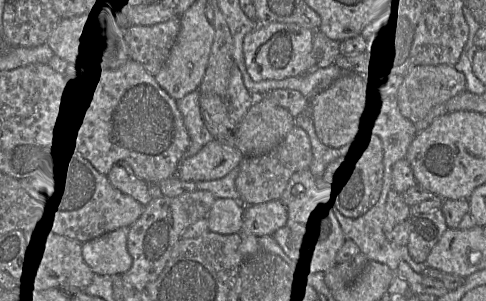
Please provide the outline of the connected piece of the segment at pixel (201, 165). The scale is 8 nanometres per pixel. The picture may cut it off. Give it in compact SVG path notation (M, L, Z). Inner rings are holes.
M213 139L196 154L183 157L176 177L183 181L219 179L239 166L243 157L236 146L228 146Z

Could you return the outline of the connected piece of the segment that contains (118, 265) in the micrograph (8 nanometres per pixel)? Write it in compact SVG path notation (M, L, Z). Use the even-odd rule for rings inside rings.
M121 227L96 237L83 244L85 262L95 274L122 275L132 265L132 257L127 249L129 227Z

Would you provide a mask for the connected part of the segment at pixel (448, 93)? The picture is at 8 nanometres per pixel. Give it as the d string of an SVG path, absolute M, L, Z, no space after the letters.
M450 65L424 66L410 71L400 79L395 101L399 113L416 124L435 106L446 103L456 95L466 91L466 77Z

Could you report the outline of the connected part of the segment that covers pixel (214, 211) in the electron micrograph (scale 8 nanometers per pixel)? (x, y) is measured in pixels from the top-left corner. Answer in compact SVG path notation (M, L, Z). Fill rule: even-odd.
M216 198L208 214L208 230L219 234L239 233L243 224L244 206L233 198Z

